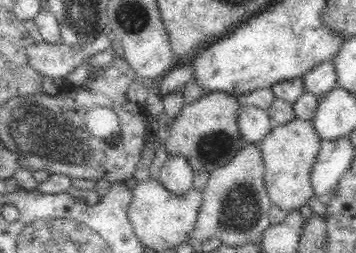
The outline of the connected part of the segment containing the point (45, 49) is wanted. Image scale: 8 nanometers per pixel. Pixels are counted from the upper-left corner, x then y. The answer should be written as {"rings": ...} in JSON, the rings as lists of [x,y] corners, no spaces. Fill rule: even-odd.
{"rings":[[[107,32],[96,35],[92,43],[70,45],[64,43],[38,43],[27,49],[27,56],[34,70],[40,72],[42,77],[48,76],[63,83],[68,73],[72,73],[76,67],[84,63],[96,53],[100,53],[110,47],[111,43]]]}

